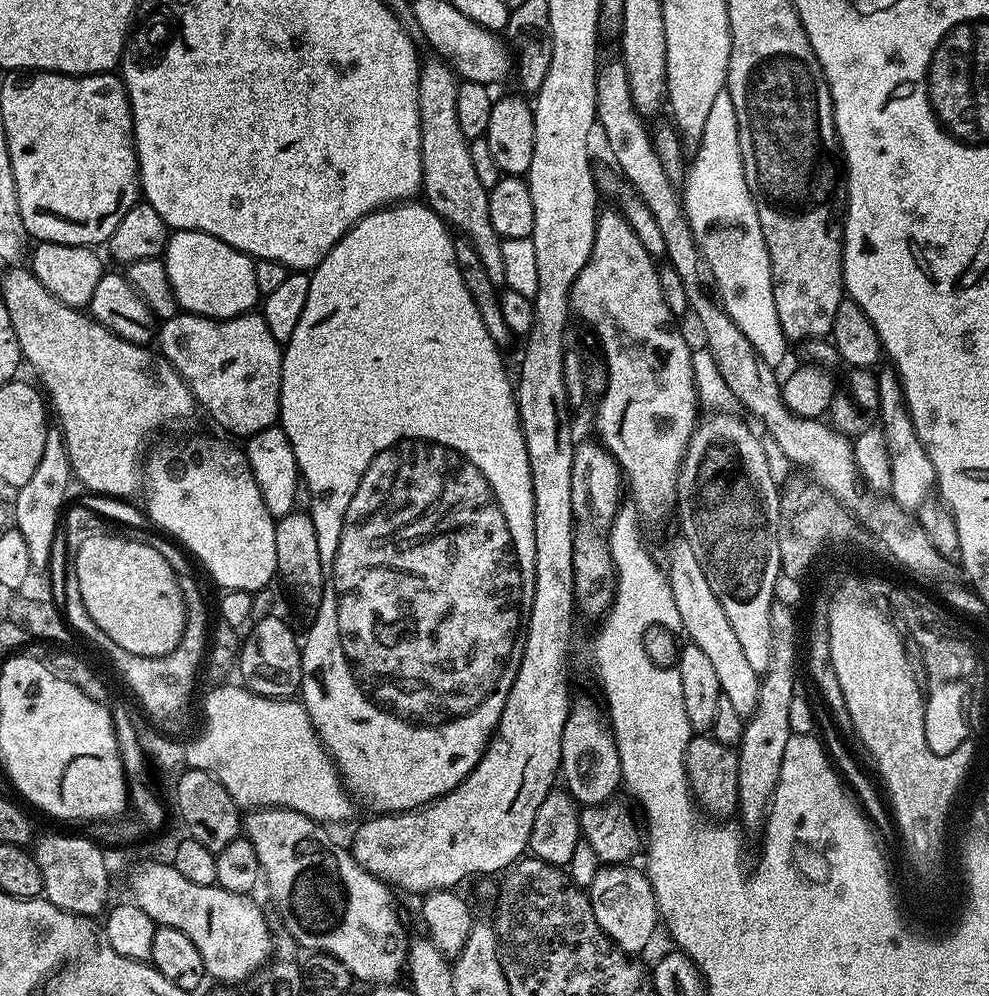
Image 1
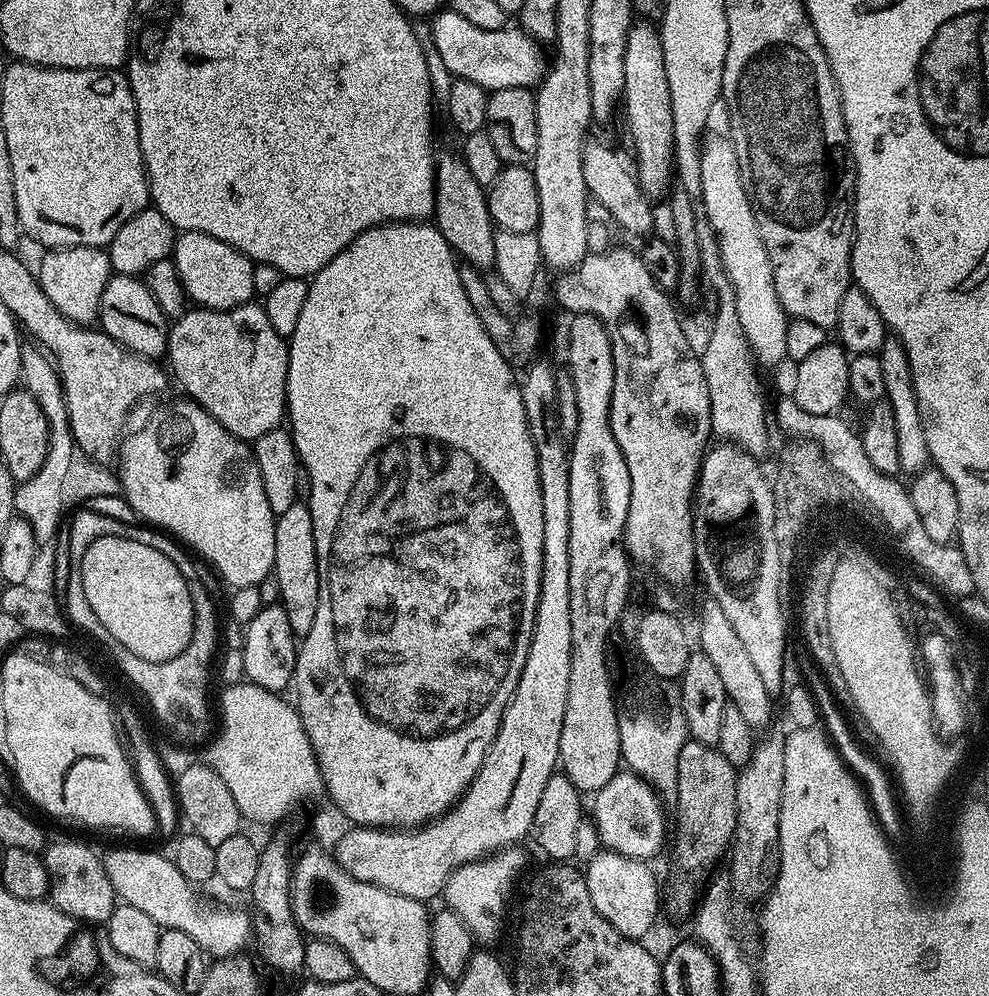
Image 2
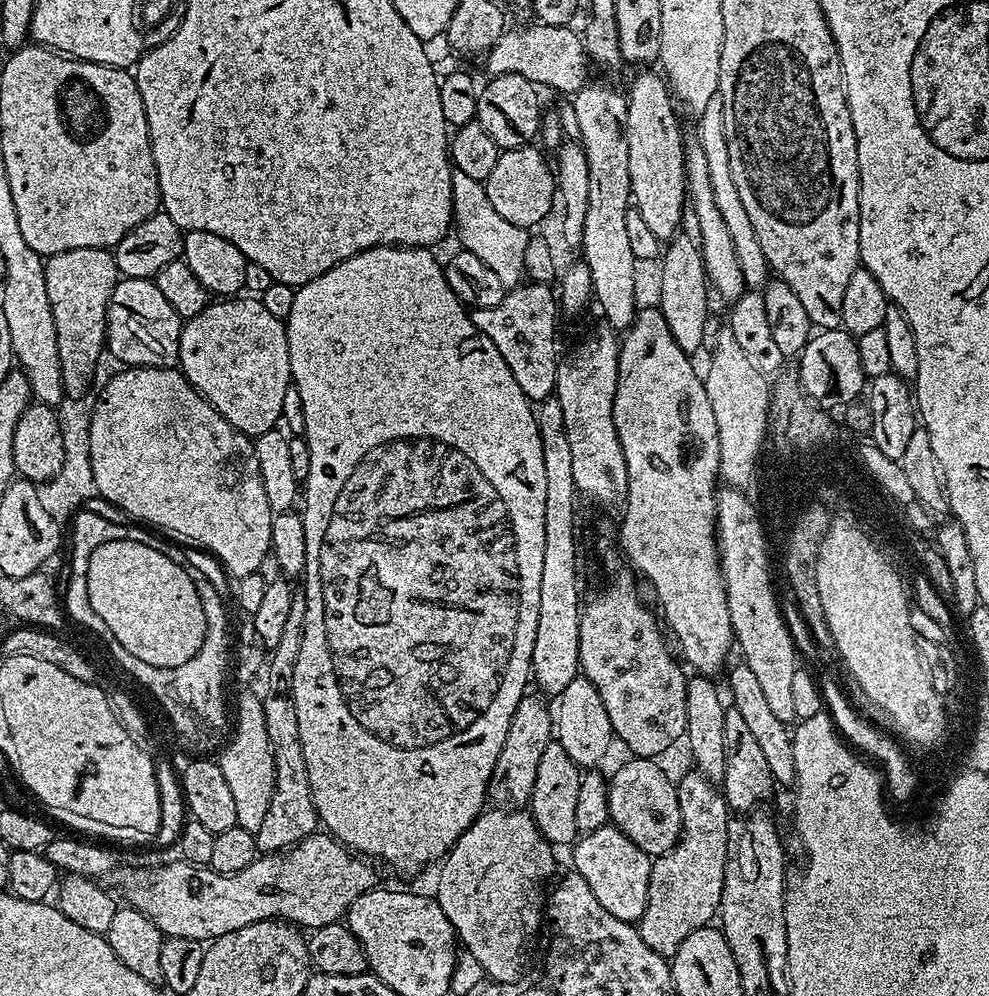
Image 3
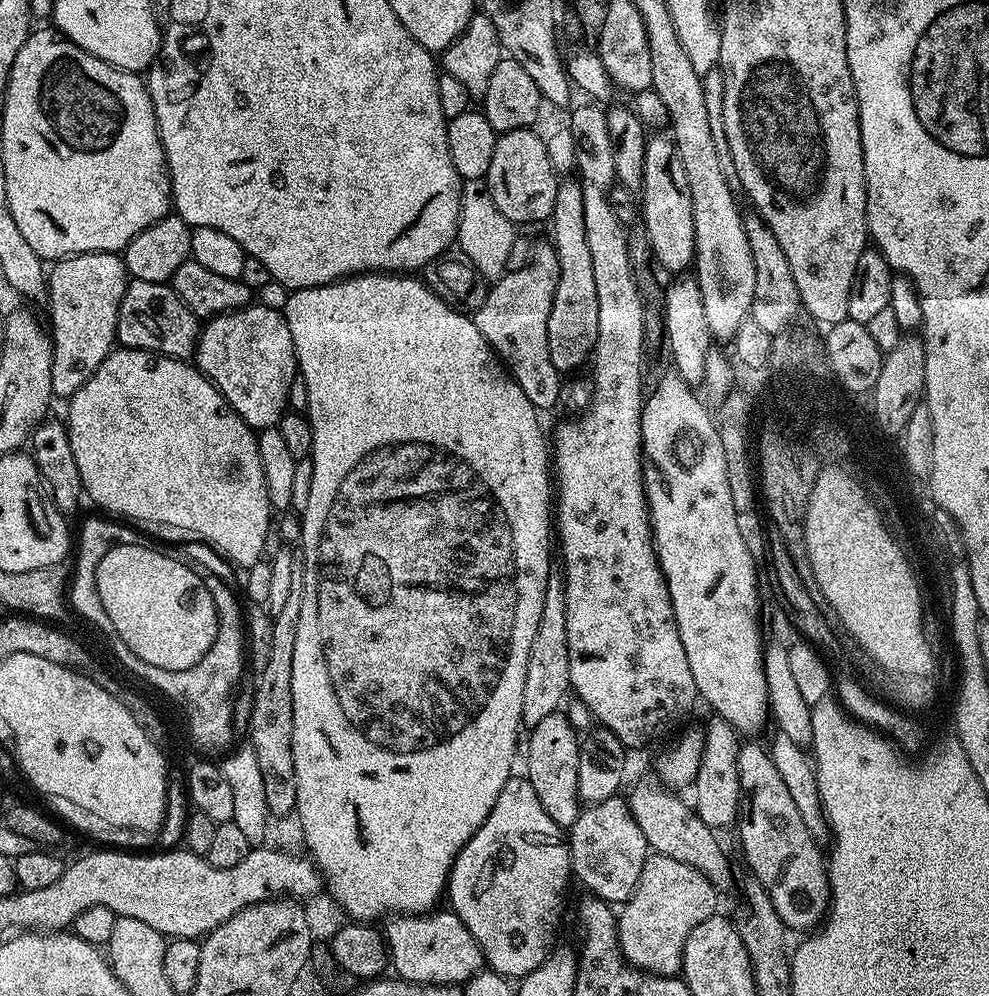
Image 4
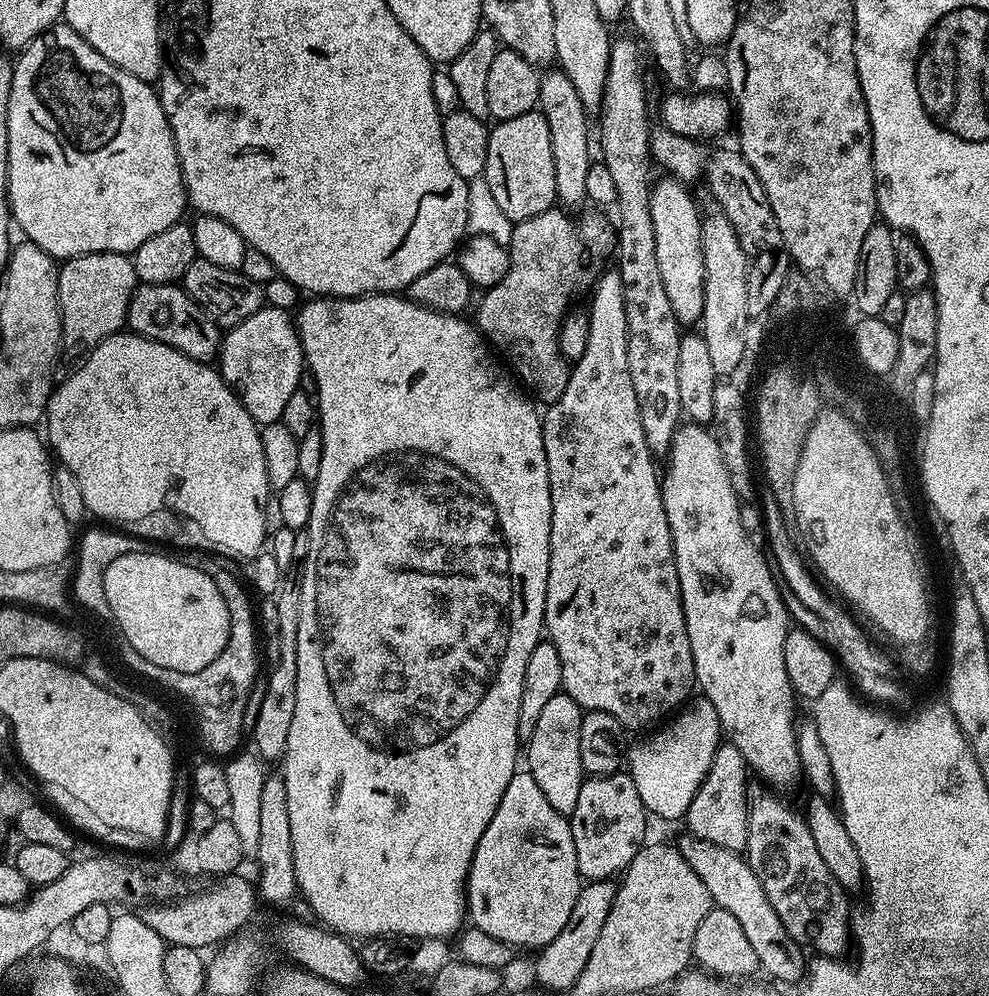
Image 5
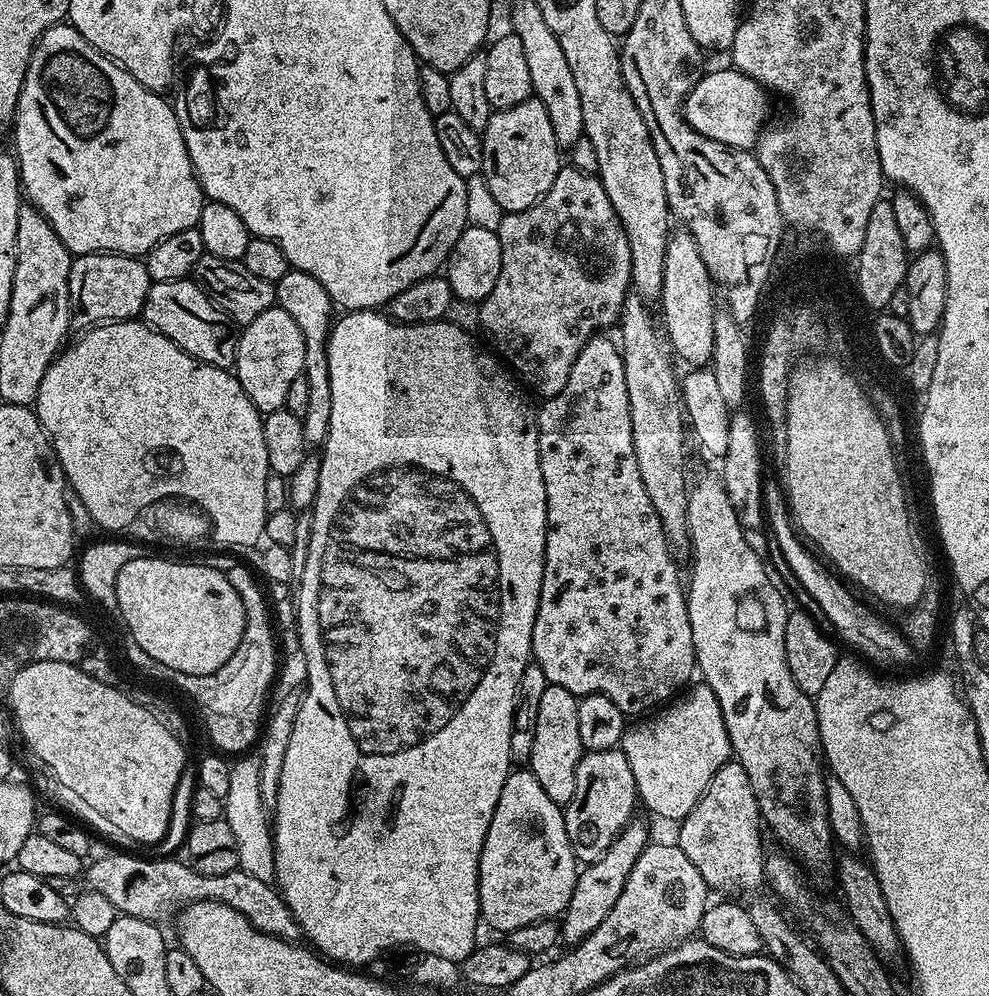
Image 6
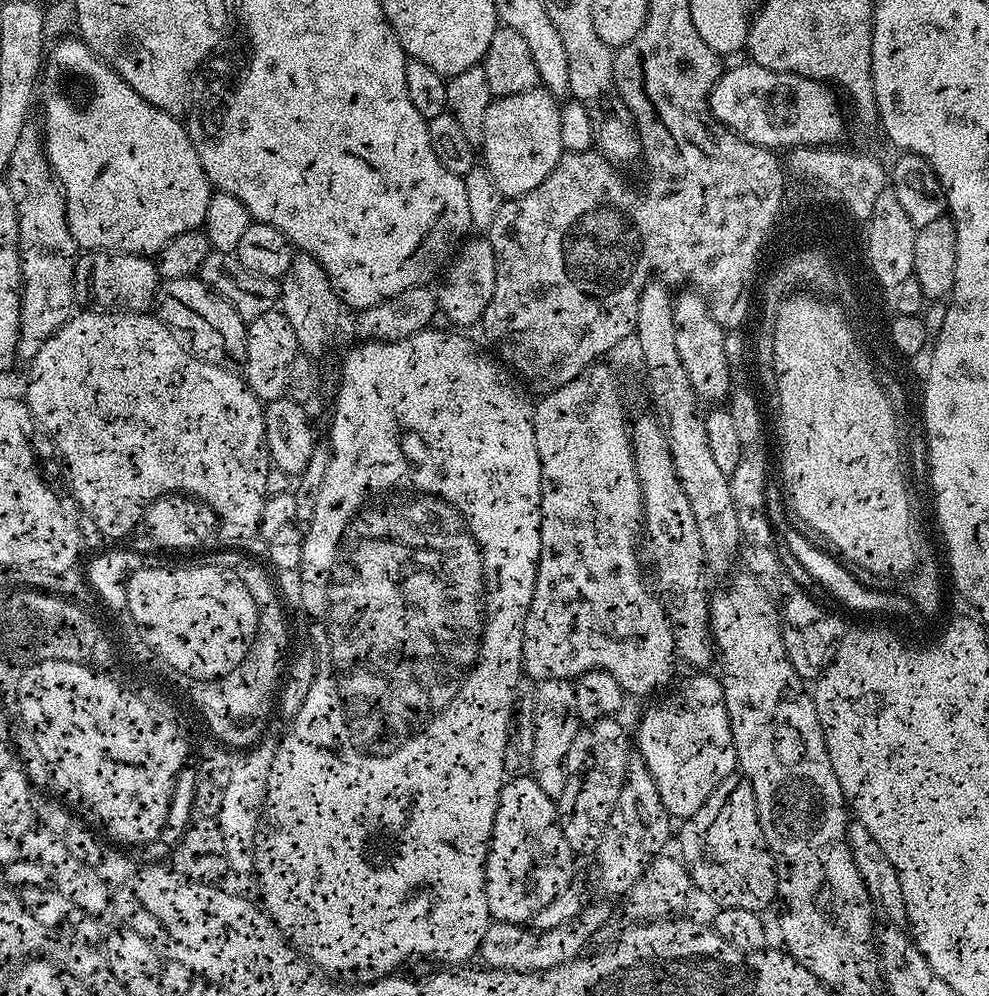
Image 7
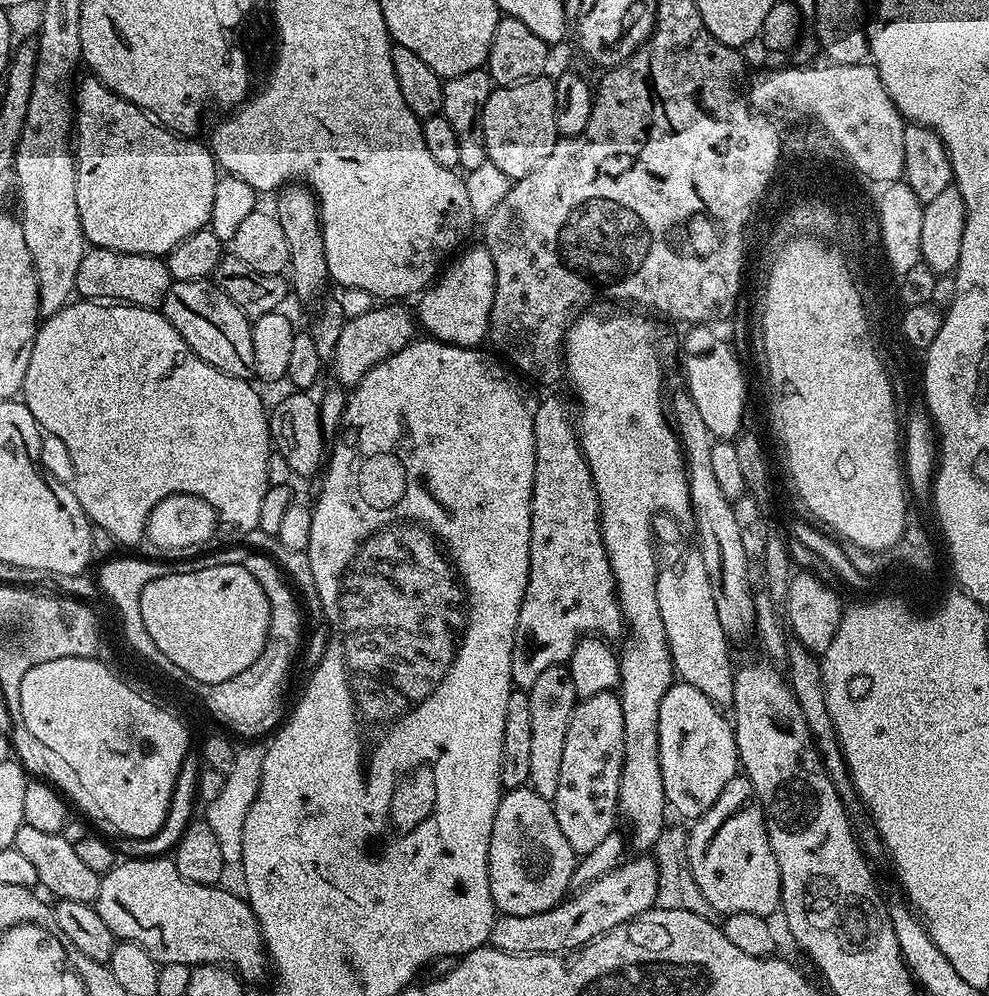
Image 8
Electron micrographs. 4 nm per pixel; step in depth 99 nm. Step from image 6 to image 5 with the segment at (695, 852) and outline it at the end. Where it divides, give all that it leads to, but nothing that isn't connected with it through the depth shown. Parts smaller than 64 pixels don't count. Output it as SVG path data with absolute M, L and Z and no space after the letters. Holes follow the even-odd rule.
M721 743L698 794L694 794L694 802L690 802L688 807L687 831L714 846L743 853L748 833L748 776L750 777L750 769L746 758L742 758L742 753L738 751L738 746Z

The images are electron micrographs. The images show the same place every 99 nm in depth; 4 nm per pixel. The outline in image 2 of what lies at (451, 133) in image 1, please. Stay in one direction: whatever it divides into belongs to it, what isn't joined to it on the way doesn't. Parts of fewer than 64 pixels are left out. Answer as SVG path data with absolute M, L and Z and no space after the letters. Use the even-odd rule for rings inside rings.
M444 152L435 157L436 162L436 210L434 223L442 238L452 250L473 267L486 268L494 260L494 225L488 209L485 185L479 184L470 174L463 155Z

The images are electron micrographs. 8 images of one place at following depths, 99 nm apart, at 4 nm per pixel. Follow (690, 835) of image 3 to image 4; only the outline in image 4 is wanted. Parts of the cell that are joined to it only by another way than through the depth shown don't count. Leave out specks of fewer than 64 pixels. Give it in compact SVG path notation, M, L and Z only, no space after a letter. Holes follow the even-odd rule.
M649 855L642 866L632 899L619 909L620 949L628 963L659 976L674 976L683 969L686 938L694 926L717 915L718 891L694 866L674 862L674 858Z

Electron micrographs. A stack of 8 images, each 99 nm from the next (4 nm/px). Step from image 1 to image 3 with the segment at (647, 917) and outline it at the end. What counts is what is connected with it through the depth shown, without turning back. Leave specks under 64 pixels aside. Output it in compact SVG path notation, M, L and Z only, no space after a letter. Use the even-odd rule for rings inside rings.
M611 823L604 824L598 830L585 832L575 841L572 852L571 867L594 890L594 898L614 914L614 918L622 918L629 922L638 922L644 917L646 898L650 890L650 870L653 857L647 856L622 830Z

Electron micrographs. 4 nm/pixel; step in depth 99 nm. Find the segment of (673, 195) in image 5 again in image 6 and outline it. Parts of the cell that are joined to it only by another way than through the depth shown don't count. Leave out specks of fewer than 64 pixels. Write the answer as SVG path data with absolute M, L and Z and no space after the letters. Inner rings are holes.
M687 230L673 231L666 246L666 262L662 274L662 294L658 301L664 333L672 344L673 353L688 366L704 366L714 350L714 318L718 311L712 276L702 262L700 248Z

